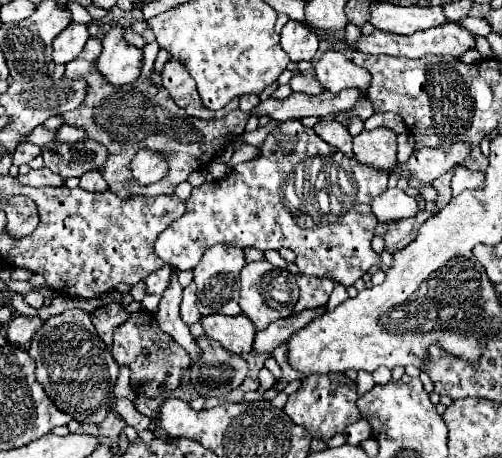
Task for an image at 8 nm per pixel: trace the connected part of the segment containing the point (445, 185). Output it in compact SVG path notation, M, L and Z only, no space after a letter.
M449 173L443 175L443 179L439 179L439 183L435 183L435 189L439 191L439 197L437 197L437 207L445 207L447 201L451 199L451 179L449 179Z

